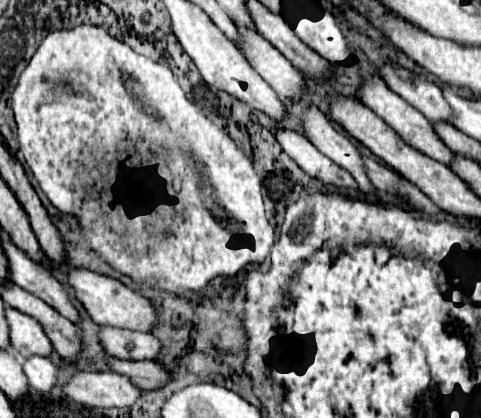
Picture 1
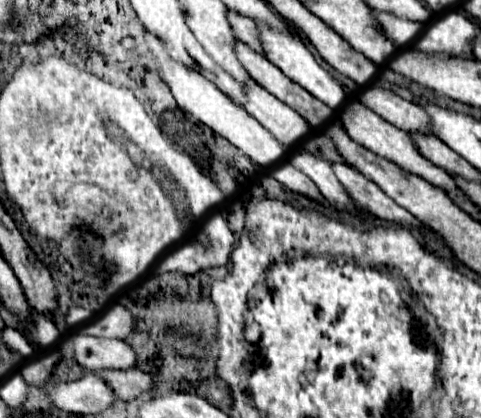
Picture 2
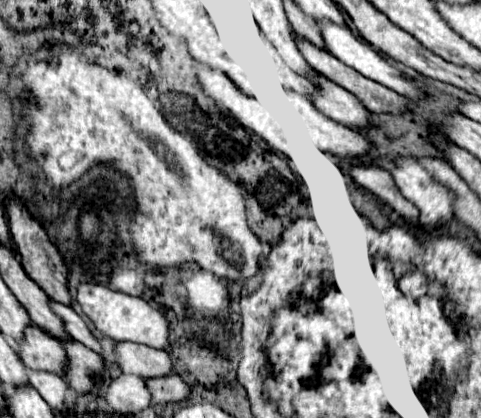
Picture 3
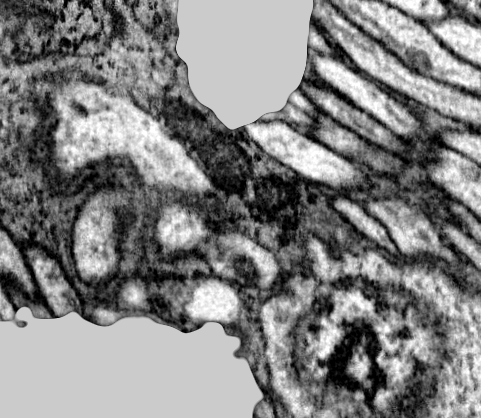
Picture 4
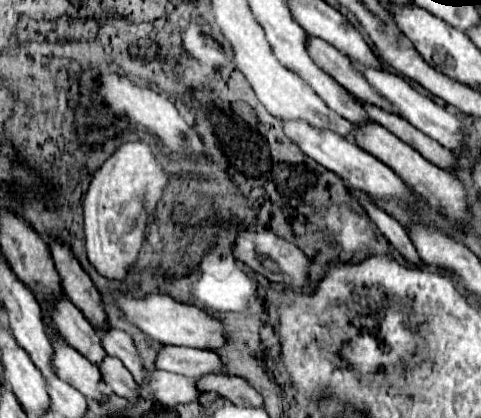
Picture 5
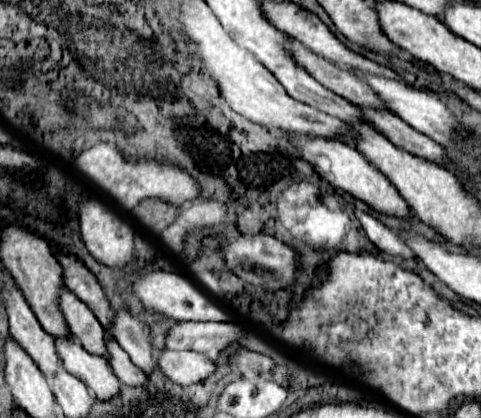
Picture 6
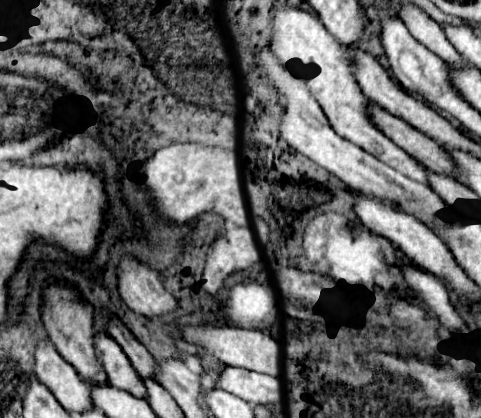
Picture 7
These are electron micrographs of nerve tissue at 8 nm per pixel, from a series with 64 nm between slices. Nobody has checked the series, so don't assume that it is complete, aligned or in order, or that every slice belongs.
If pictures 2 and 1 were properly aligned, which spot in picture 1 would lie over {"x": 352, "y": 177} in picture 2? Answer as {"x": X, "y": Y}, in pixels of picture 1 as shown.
{"x": 397, "y": 180}

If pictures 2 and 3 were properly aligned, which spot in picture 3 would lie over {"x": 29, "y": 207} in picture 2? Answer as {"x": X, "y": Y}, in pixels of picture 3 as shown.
{"x": 36, "y": 179}

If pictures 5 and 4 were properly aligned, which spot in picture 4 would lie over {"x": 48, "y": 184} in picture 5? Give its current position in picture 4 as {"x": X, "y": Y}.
{"x": 33, "y": 210}

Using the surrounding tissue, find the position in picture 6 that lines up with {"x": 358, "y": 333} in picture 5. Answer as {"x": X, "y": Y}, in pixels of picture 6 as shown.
{"x": 330, "y": 327}

